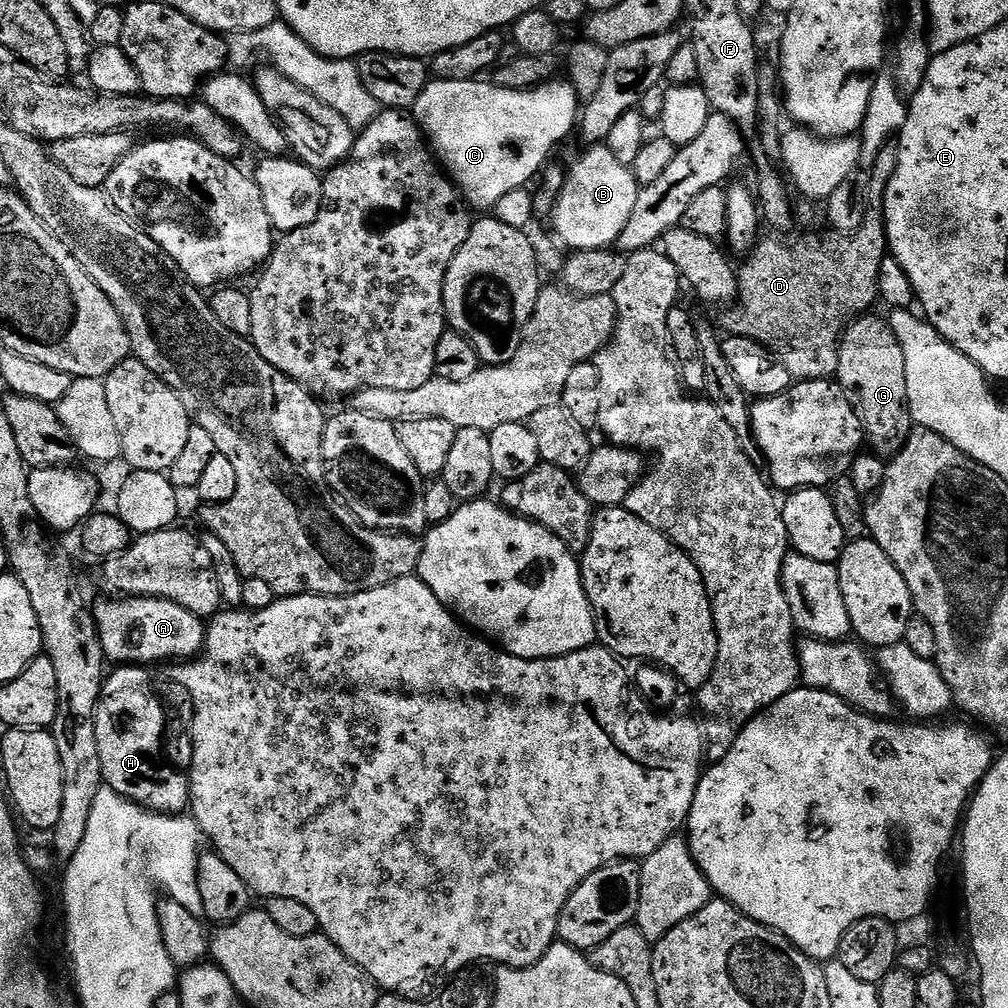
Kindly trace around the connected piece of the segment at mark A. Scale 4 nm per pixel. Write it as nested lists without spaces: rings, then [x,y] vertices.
[[[129,596],[127,598],[104,598],[100,605],[95,605],[94,615],[96,617],[96,634],[100,638],[100,645],[104,651],[105,657],[109,661],[117,660],[115,663],[120,666],[156,666],[161,662],[187,662],[203,653],[204,638],[206,635],[206,624],[199,616],[195,616],[190,610],[178,606],[169,600],[154,598],[153,596]]]

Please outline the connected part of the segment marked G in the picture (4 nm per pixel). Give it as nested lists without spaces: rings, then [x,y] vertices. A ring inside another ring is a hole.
[[[872,315],[861,316],[844,329],[835,379],[840,387],[847,391],[850,402],[856,407],[867,447],[872,447],[869,449],[881,458],[891,458],[908,445],[908,439],[914,427],[906,398],[906,358],[902,355],[902,346],[898,338],[894,338],[894,330],[889,321],[884,318],[879,320],[878,317]]]

